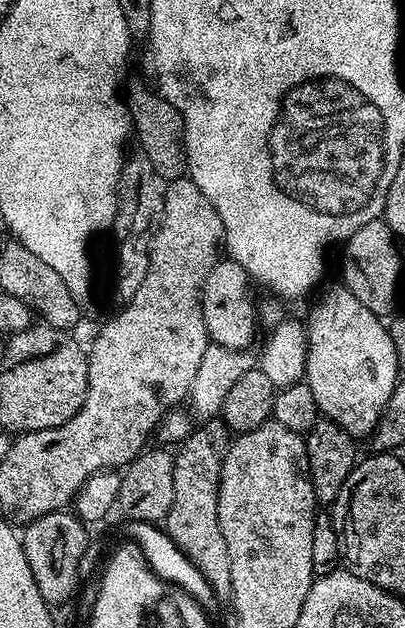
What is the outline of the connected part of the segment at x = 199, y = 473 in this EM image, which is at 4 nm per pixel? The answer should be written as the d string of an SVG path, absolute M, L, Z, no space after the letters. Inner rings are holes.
M221 418L205 420L182 440L173 452L174 504L172 509L168 509L164 520L165 533L184 553L184 557L203 574L219 601L229 600L232 593L232 561L228 561L228 545L224 545L224 533L220 533L218 512L218 482L226 448L231 442L232 432Z

